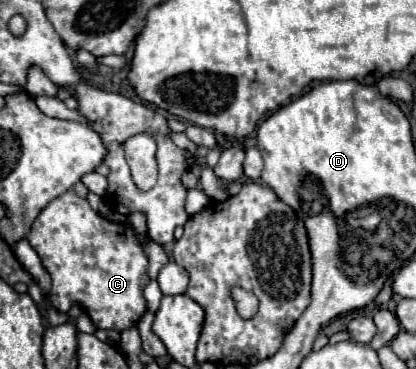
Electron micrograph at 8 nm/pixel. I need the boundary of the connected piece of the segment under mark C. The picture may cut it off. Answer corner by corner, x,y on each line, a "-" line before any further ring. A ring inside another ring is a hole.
65,192
41,210
27,240
53,280
49,298
59,312
67,312
73,302
81,302
97,328
117,332
137,324
145,314
143,288
149,284
147,256
129,224
109,222
85,198

